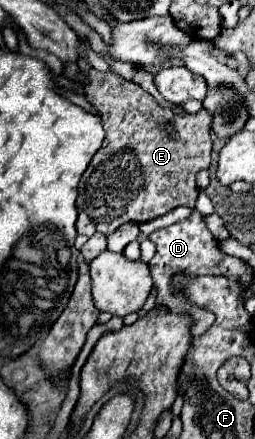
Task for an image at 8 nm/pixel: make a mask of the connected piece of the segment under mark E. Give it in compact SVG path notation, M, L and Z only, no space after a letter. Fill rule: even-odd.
M83 58L77 62L81 74L85 76L85 82L79 82L83 86L87 102L101 114L103 128L107 132L103 148L93 156L89 168L85 170L81 182L79 182L79 198L77 198L77 234L93 236L95 232L101 232L105 236L113 234L119 226L125 222L147 222L153 218L159 218L167 214L169 210L177 206L195 206L195 200L199 196L199 190L195 186L195 176L199 170L209 168L211 164L211 116L207 110L201 110L197 114L175 114L169 108L163 108L155 102L151 94L147 94L141 86L123 80L115 72L99 72L91 68ZM169 122L173 134L165 130L165 124Z

